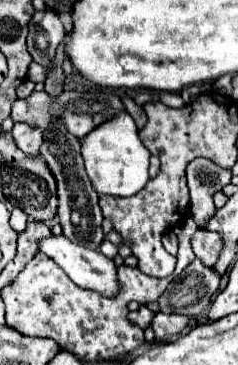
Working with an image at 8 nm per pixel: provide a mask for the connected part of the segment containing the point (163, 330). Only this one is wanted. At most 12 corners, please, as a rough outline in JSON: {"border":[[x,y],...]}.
{"border":[[157,314],[151,322],[157,340],[179,334],[187,324],[181,314]]}

